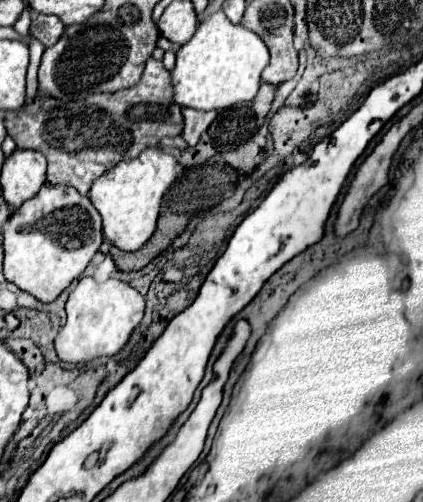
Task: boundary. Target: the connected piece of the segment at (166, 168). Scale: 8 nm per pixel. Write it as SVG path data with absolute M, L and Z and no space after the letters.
M147 147L137 159L117 163L93 183L89 199L103 217L103 235L111 245L121 251L137 251L147 243L155 231L161 199L177 177L175 165L177 161L173 155L159 147Z

